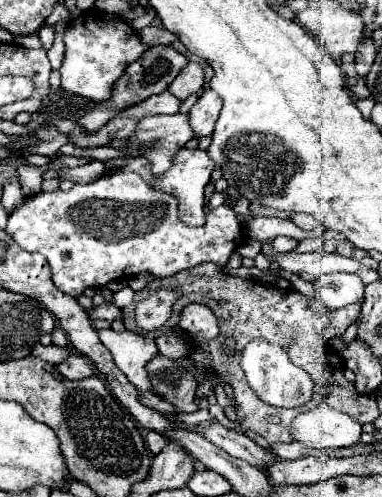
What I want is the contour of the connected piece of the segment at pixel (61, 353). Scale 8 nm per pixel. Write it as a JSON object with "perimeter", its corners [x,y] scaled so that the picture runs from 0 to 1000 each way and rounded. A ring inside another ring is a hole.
{"perimeter":[[[99,692],[99,696],[89,700],[89,716],[120,720],[120,724],[136,728],[136,732],[157,732],[157,728],[168,728],[168,720],[178,720],[183,712],[188,712],[183,700],[162,700],[162,696],[141,696],[141,692],[131,692],[131,696],[110,696],[110,692]]]}

